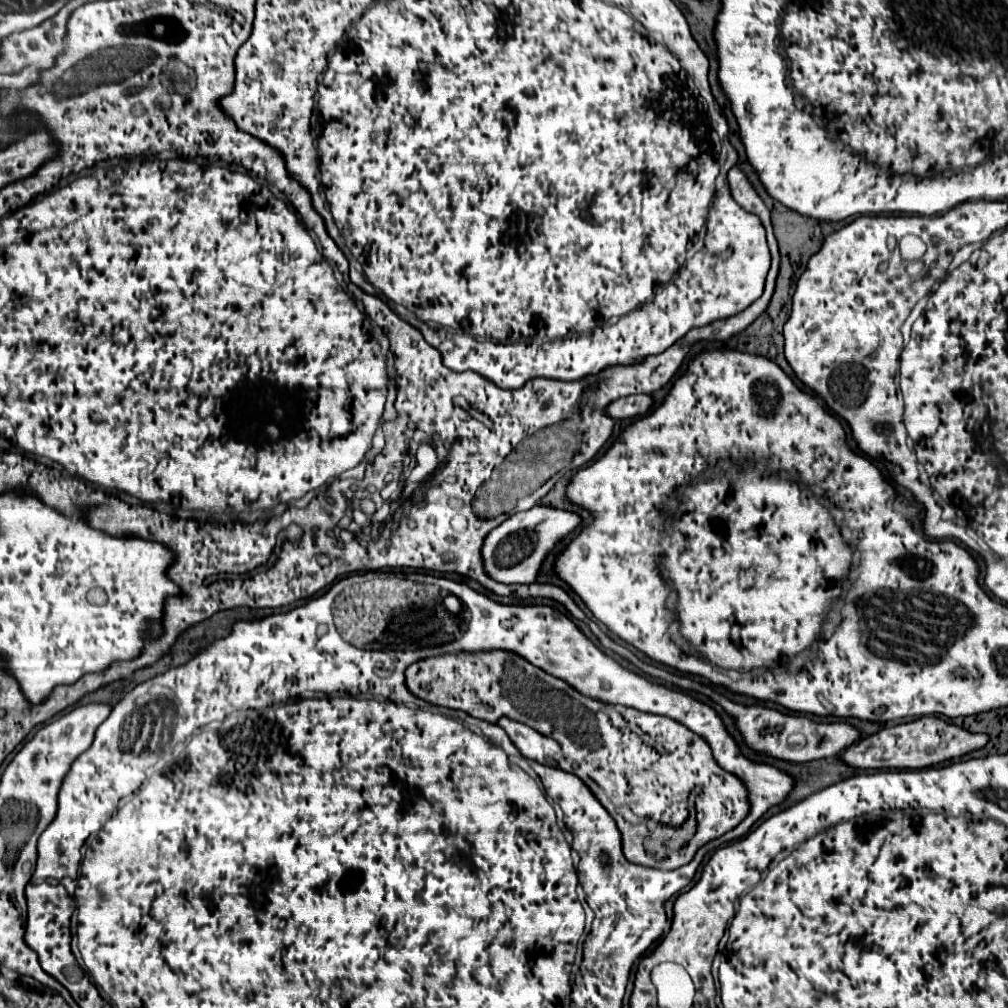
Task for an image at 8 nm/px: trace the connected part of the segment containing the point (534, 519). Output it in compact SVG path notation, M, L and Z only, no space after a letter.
M539 503L527 511L521 511L517 515L511 515L505 523L501 523L501 527L493 529L485 539L485 551L483 551L485 569L499 583L533 583L533 581L537 581L537 575L541 571L541 565L543 565L547 553L551 553L563 537L573 533L581 525L581 521L583 519L573 511L555 509L555 507L549 507L543 503Z

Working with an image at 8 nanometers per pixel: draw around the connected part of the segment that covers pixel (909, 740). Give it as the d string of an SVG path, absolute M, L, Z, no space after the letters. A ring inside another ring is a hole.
M921 717L897 727L883 729L877 735L865 737L859 743L847 747L841 757L847 765L859 769L927 769L963 757L971 751L983 749L987 743L989 735L985 733L971 733L961 725L937 717Z

